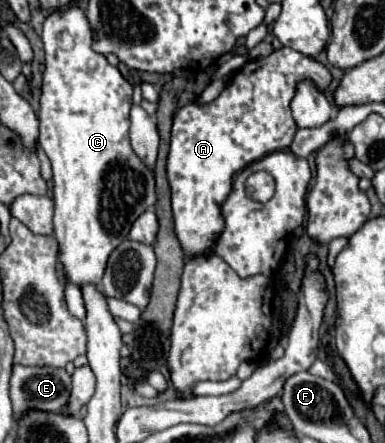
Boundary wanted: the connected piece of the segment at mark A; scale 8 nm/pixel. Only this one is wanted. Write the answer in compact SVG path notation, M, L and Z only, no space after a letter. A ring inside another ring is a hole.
M281 48L263 60L249 60L213 102L199 104L195 100L173 114L167 177L171 184L175 232L187 260L193 254L209 252L217 234L223 230L219 206L231 192L233 174L269 152L291 146L297 124L291 116L289 102L301 78L311 78L321 90L331 82L331 74L323 64L297 50Z

